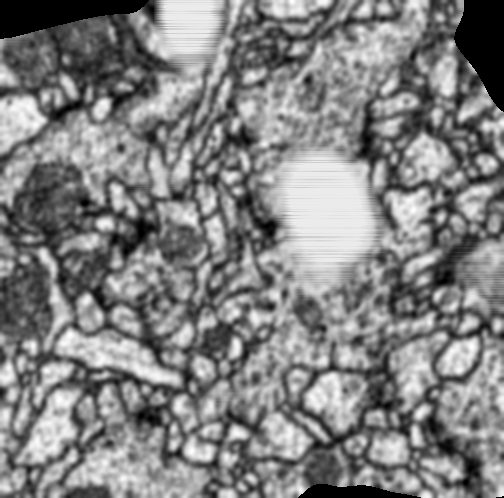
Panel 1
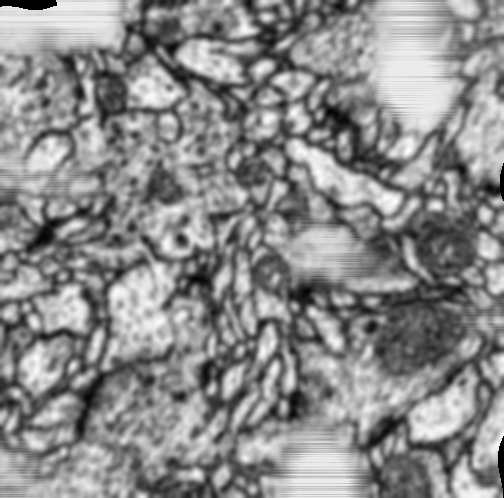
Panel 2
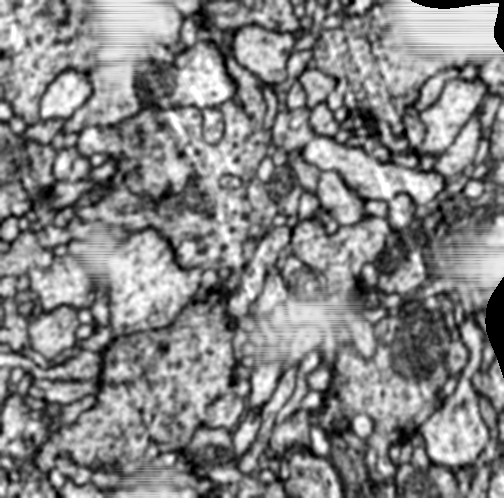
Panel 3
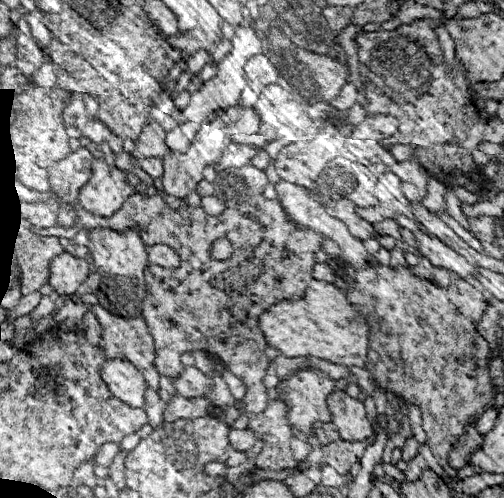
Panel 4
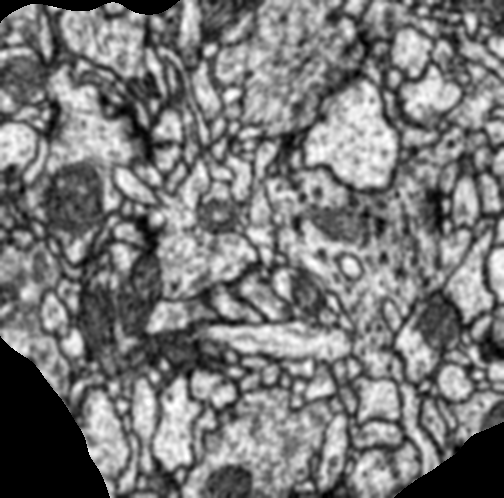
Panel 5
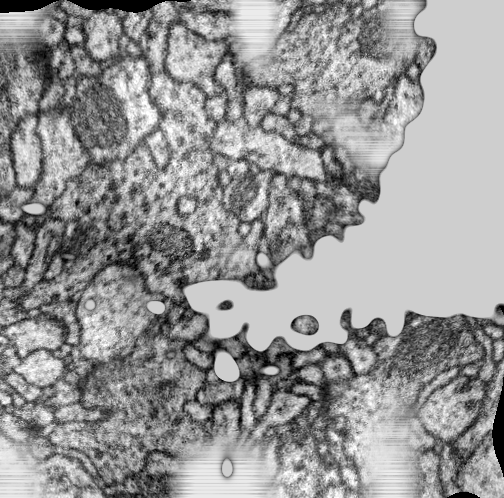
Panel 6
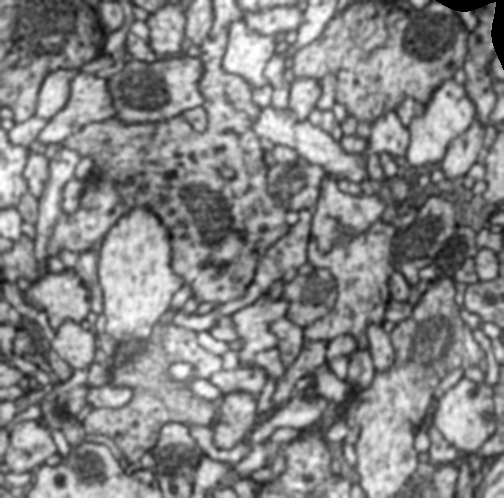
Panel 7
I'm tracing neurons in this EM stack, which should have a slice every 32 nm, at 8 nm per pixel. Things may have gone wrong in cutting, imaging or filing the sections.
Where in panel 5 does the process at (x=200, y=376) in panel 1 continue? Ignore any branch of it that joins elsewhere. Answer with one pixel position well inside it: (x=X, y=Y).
(x=252, y=290)

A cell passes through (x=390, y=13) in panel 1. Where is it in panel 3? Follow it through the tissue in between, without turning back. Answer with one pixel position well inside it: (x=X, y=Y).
(x=77, y=472)

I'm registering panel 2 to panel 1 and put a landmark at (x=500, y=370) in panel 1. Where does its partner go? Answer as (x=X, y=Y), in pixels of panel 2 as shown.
(x=9, y=138)

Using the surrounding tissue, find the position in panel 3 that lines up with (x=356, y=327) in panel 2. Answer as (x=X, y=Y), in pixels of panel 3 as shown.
(x=379, y=330)

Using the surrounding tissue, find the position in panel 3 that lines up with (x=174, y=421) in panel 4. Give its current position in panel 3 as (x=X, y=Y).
(x=27, y=156)

